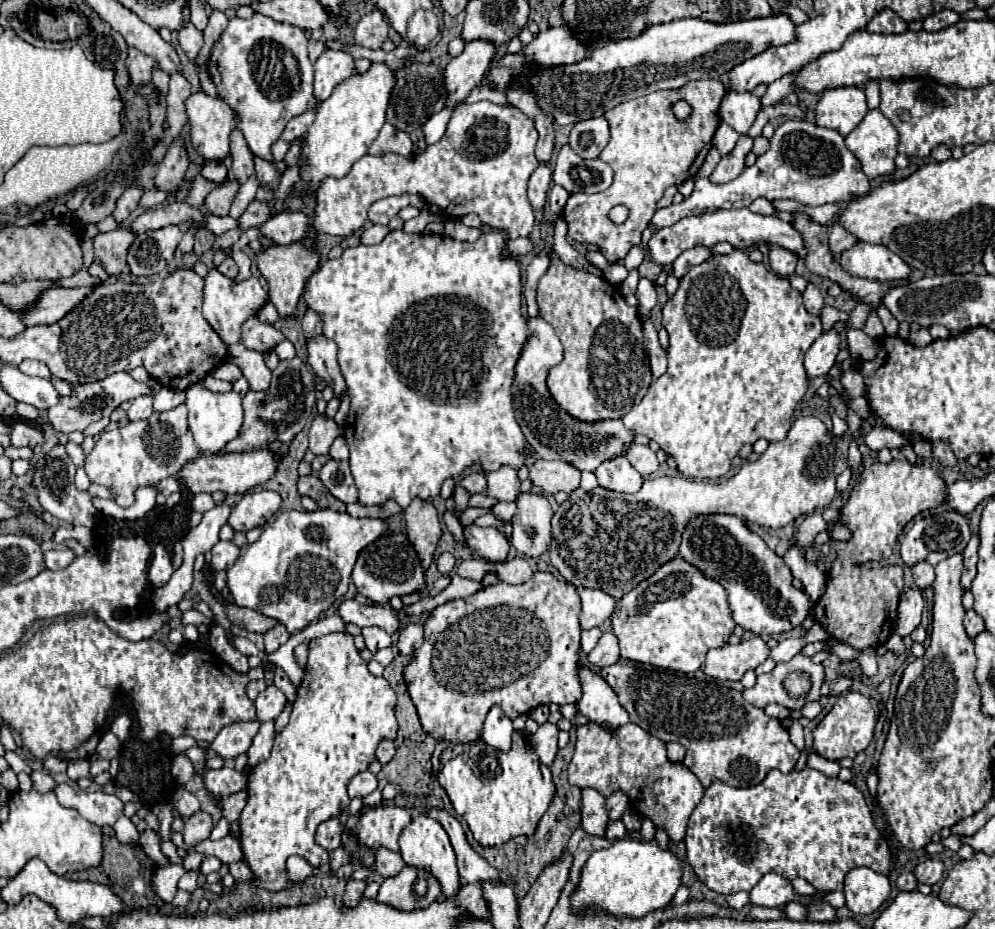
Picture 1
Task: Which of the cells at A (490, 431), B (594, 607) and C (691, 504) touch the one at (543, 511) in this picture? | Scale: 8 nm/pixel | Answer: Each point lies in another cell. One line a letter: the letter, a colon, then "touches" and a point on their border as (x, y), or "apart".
A: apart
B: apart
C: touches (550, 532)

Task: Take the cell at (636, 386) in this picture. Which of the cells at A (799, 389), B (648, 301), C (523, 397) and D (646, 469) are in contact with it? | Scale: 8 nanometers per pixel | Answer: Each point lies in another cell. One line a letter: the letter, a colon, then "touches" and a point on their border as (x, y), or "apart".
A: touches (639, 402)
B: touches (638, 315)
C: touches (555, 366)
D: apart

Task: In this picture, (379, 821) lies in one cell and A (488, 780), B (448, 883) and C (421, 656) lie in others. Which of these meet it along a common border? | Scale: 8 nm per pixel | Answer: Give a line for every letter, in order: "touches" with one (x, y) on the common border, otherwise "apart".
A: apart
B: touches (402, 831)
C: apart

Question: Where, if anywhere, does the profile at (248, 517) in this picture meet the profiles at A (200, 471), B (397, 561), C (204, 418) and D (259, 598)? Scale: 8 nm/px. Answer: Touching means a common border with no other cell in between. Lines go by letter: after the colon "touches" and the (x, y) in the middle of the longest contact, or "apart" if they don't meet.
A: touches (246, 492)
B: apart
C: apart
D: touches (272, 519)

